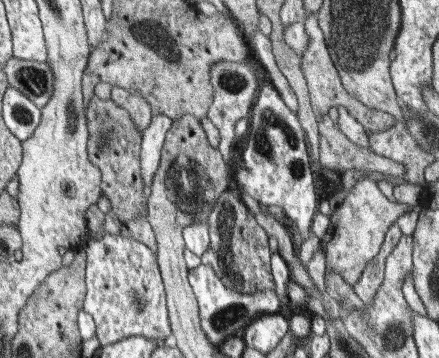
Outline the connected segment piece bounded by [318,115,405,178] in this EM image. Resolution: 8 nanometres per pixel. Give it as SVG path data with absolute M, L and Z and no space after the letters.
M324 115L318 122L318 132L320 133L319 163L324 168L335 171L356 168L362 171L382 172L382 174L400 178L405 173L403 164L382 157L370 148L353 144L328 115Z

